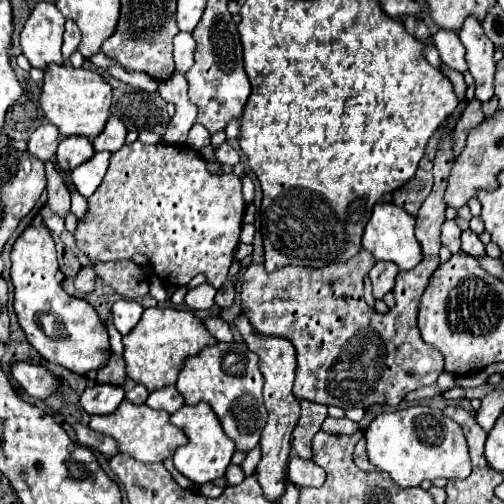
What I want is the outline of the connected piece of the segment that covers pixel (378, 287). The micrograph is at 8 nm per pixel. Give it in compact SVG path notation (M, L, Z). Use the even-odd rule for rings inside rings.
M376 262L370 270L370 280L374 286L374 298L382 298L386 292L394 288L394 278L398 274L396 264L392 262Z

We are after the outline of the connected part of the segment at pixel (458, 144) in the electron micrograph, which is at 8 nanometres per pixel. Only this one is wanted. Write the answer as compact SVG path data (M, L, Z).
M470 100L468 106L464 108L462 116L458 118L454 130L452 130L452 150L454 150L454 156L458 156L464 148L464 142L466 142L466 136L470 130L474 130L476 126L480 126L484 122L484 114L480 110L480 100Z

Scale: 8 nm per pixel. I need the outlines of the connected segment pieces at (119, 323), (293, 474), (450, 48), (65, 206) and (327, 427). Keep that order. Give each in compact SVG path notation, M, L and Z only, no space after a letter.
M118 300L112 306L112 322L120 334L128 334L140 320L144 308L134 300Z
M292 456L288 464L288 478L296 486L322 486L326 480L326 472L314 460L302 460L300 456Z
M440 30L438 34L434 34L434 44L436 44L438 52L440 52L442 62L448 68L452 68L452 70L456 70L460 74L464 74L468 70L466 58L464 58L466 50L464 50L464 46L458 40L458 34L454 30Z
M46 162L46 178L48 178L46 192L48 192L48 206L50 206L50 210L56 216L66 218L68 212L70 212L70 192L64 186L62 178L58 176L58 172L54 170L52 162Z
M326 418L324 424L322 424L322 430L324 432L330 432L330 434L354 434L358 430L358 424L348 420L348 418L340 418L340 420L334 420L334 418Z

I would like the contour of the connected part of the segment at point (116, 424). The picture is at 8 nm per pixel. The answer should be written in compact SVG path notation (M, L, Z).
M124 400L120 404L120 408L116 408L116 412L112 412L108 416L92 416L90 428L114 438L118 442L118 450L122 454L132 456L138 462L162 462L166 458L170 458L178 446L184 446L188 442L184 432L180 428L172 426L168 418L170 418L170 414L164 410L152 410L146 404L136 406L128 400Z

